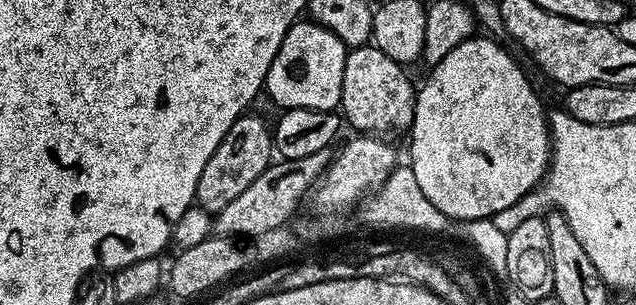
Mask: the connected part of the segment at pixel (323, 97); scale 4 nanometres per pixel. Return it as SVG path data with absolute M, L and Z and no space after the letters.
M300 18L291 25L291 29L285 34L273 62L269 66L269 74L265 81L266 95L271 95L275 104L280 104L280 109L304 108L305 110L325 110L326 112L336 111L340 107L341 82L345 74L345 58L348 48L325 26L316 24L310 18Z

